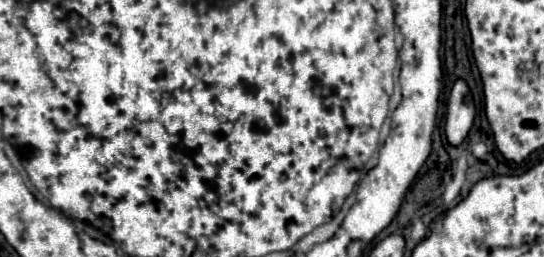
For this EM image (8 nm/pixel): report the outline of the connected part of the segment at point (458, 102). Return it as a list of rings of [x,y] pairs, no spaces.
[[[458,79],[452,87],[446,109],[446,139],[450,145],[460,145],[474,123],[474,105],[468,95],[468,85]]]

